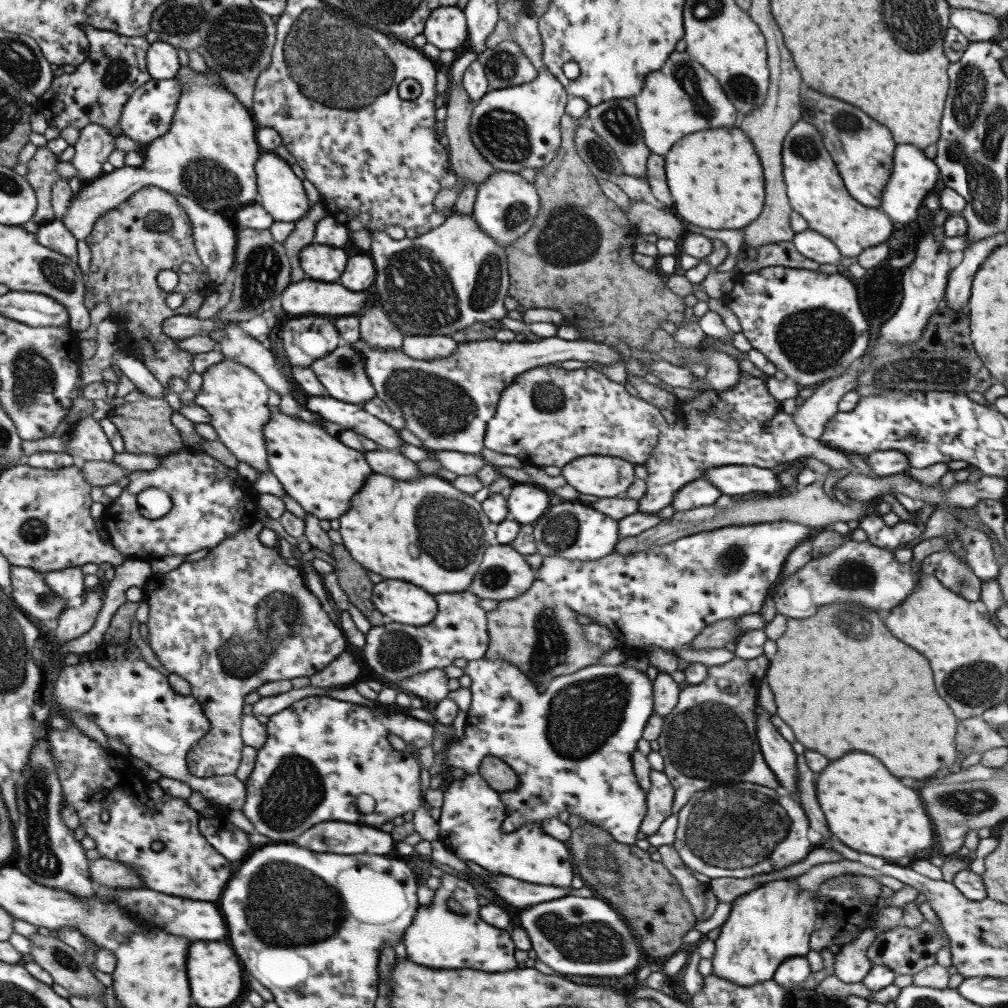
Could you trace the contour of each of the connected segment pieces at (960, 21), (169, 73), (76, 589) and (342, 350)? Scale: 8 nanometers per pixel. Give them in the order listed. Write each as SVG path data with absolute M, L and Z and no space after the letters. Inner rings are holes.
M950 8L949 24L969 42L995 41L1001 28L993 15L967 8Z
M155 41L148 44L145 67L152 80L168 80L176 76L179 70L179 58L173 46Z
M79 566L43 573L43 579L45 579L45 585L51 589L51 592L65 602L74 596L83 597L84 576L79 570Z
M340 343L331 354L314 360L308 367L324 386L327 396L335 400L359 404L375 397L361 354L349 344Z

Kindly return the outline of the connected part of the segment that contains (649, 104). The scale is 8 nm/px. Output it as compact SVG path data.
M675 50L673 54L669 54L661 70L647 74L647 78L643 80L643 90L632 102L645 146L651 154L659 156L663 156L671 148L671 144L675 144L675 140L681 140L685 134L705 128L733 126L735 120L735 108L725 98L717 80L685 52Z

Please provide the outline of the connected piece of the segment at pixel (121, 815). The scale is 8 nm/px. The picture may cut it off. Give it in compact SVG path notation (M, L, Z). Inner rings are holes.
M74 724L67 729L53 729L45 735L56 764L62 804L75 810L79 817L78 826L85 827L85 836L95 841L95 849L99 851L101 857L129 865L141 877L145 888L191 900L213 902L219 898L223 886L231 876L231 862L207 844L198 831L199 813L189 807L185 799L172 798L167 794L163 794L160 799L149 799L145 788L147 778L142 776L141 771L137 773L137 768L123 759L119 753L109 747L104 749L81 733ZM103 808L109 810L106 822L99 821L99 813ZM151 842L161 842L161 850L153 851Z

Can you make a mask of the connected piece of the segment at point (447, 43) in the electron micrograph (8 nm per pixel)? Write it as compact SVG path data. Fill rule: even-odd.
M457 6L434 8L425 19L421 34L439 51L457 49L468 40L464 12Z

